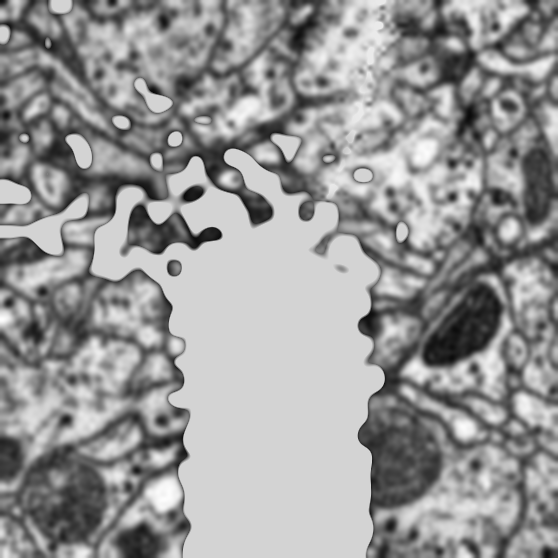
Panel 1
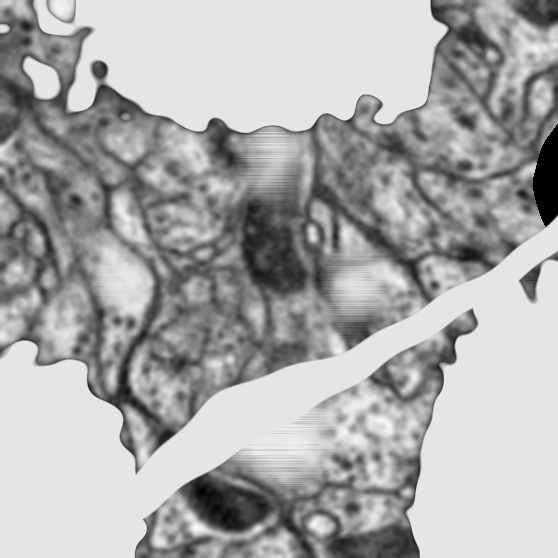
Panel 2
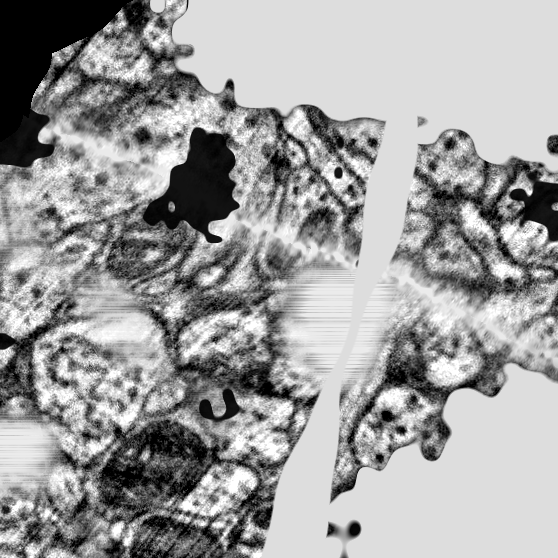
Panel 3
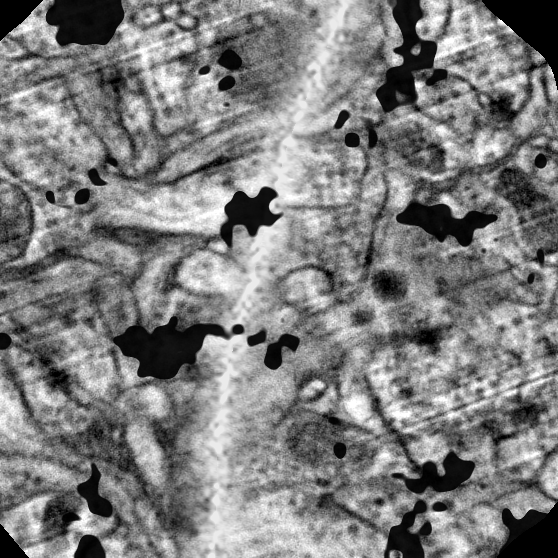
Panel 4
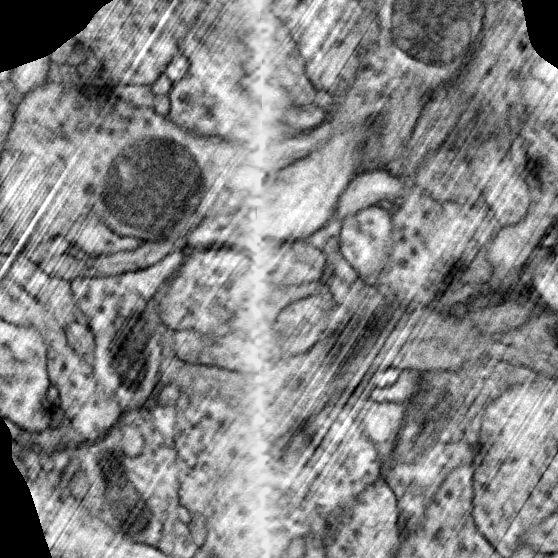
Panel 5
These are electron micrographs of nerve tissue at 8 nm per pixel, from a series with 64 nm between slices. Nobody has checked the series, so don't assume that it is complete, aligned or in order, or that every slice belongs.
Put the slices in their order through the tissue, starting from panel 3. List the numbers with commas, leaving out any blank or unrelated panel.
3, 4, 5, 2, 1

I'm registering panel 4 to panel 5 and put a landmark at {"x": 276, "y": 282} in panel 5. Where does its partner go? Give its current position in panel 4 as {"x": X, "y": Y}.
{"x": 281, "y": 246}

